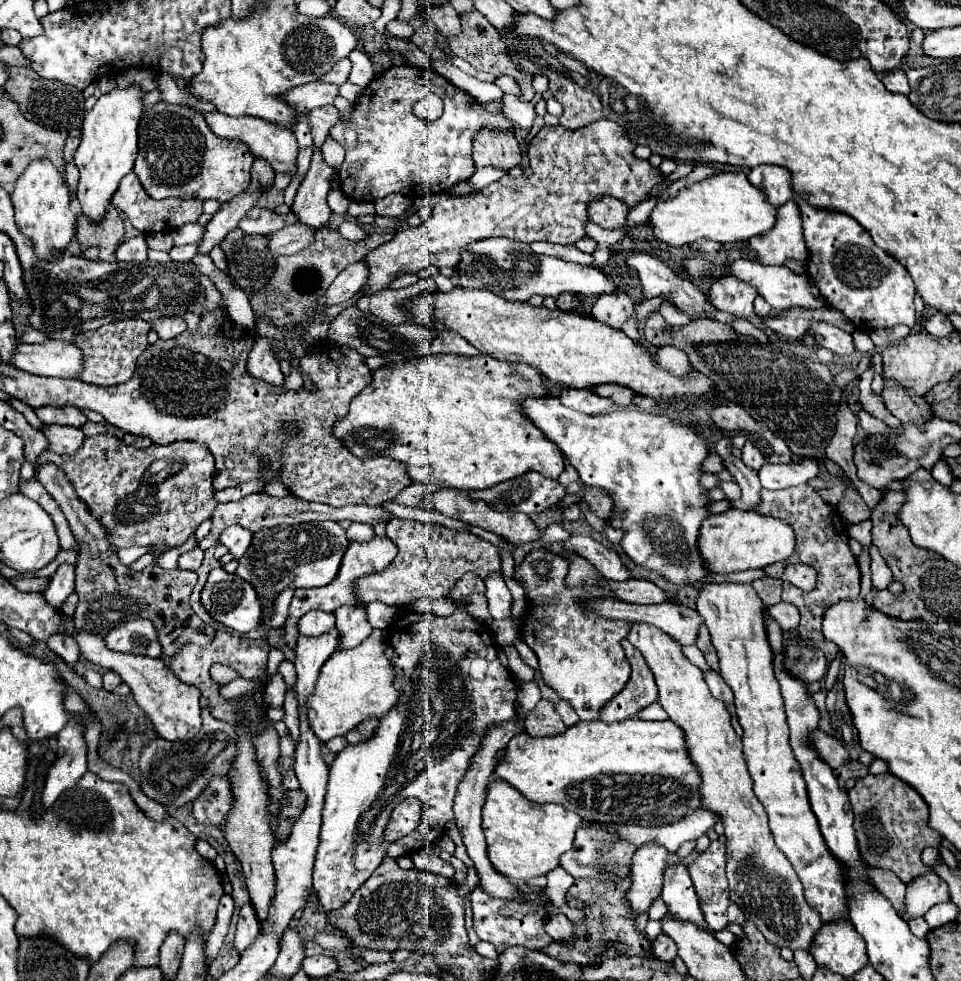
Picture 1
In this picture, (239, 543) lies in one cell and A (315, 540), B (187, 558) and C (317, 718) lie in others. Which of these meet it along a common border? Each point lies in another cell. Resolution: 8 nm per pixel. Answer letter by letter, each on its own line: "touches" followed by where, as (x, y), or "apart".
A: touches (247, 548)
B: apart
C: apart

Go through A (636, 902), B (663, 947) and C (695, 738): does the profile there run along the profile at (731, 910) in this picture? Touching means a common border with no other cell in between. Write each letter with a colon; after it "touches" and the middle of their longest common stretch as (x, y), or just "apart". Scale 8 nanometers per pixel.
A: apart
B: apart
C: touches (728, 885)

